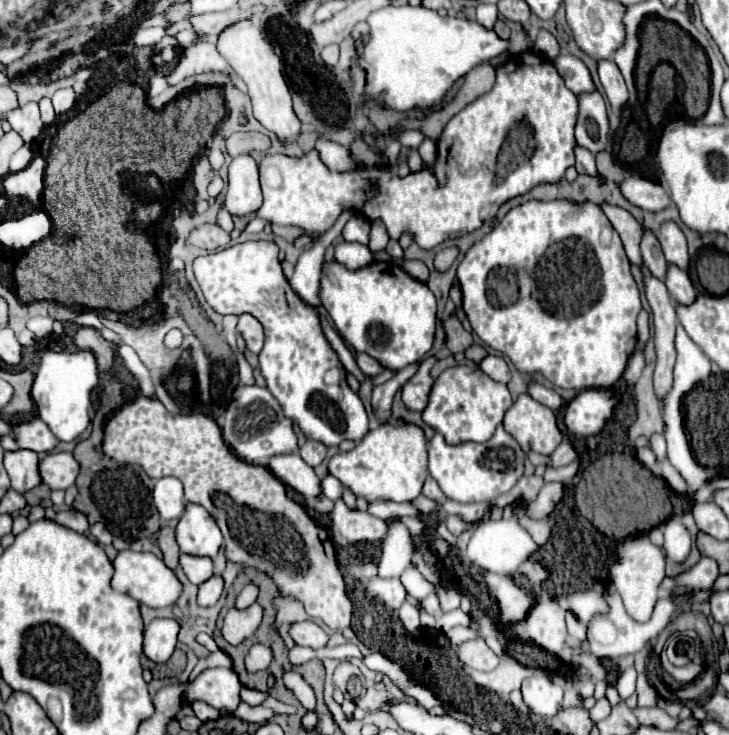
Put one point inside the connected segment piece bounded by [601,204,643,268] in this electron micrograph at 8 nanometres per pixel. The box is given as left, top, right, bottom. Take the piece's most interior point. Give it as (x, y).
(631, 232)

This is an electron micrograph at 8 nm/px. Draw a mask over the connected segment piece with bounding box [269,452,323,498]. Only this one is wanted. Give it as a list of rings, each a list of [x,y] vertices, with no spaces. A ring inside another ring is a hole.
[[[297,452],[271,458],[269,468],[279,480],[283,480],[287,486],[297,490],[305,498],[321,498],[321,478],[315,474],[311,466],[303,462],[303,458]]]

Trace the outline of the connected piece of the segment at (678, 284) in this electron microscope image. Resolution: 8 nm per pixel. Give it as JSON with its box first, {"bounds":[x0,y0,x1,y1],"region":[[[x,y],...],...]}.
{"bounds":[665,266,697,306],"region":[[[669,266],[665,286],[667,286],[669,296],[673,298],[673,302],[677,306],[689,306],[697,298],[697,292],[695,292],[695,288],[693,288],[687,272],[681,270],[681,268],[677,268],[677,266]]]}

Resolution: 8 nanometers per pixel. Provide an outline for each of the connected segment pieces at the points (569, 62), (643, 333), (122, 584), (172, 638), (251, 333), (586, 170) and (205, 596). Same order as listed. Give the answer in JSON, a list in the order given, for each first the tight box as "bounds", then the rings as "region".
[{"bounds":[555,54,595,96],"region":[[[563,54],[555,60],[555,66],[559,70],[559,74],[563,76],[567,88],[571,92],[575,92],[577,96],[579,94],[585,94],[585,92],[595,92],[595,84],[593,84],[593,78],[587,70],[587,66],[575,58],[575,56],[569,56],[569,54]]]},{"bounds":[637,310,649,344],"region":[[[645,310],[639,314],[639,336],[637,338],[641,344],[647,344],[649,340],[649,314]]]},{"bounds":[111,550,181,608],"region":[[[119,550],[115,560],[113,560],[113,578],[111,578],[111,588],[115,592],[129,594],[135,598],[139,604],[147,604],[151,608],[165,608],[173,606],[181,594],[181,582],[177,580],[175,572],[165,566],[161,558],[149,552],[133,552],[133,550]]]},{"bounds":[143,620,179,664],"region":[[[153,620],[143,634],[143,652],[149,660],[163,664],[175,650],[179,624],[175,620]]]},{"bounds":[237,314,265,354],"region":[[[241,314],[239,316],[239,324],[237,330],[243,334],[247,348],[255,354],[259,354],[259,350],[263,348],[265,342],[265,334],[263,334],[263,326],[259,326],[257,318],[251,318],[251,314]]]},{"bounds":[575,146,599,178],"region":[[[577,146],[577,148],[575,148],[575,158],[577,158],[575,168],[577,168],[579,174],[589,174],[589,176],[597,176],[597,178],[599,178],[597,166],[595,166],[595,156],[593,156],[589,150]]]},{"bounds":[197,576,223,606],"region":[[[213,576],[211,580],[203,582],[199,586],[199,594],[197,594],[197,604],[199,606],[215,606],[217,600],[221,598],[223,594],[223,580],[219,576]]]}]

